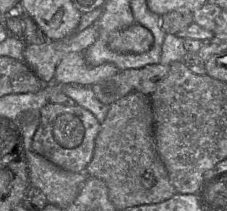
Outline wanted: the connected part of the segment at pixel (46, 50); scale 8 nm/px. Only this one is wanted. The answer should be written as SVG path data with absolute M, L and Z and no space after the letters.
M97 24L85 28L80 33L57 41L46 41L42 44L27 45L23 50L24 62L44 83L54 81L56 67L69 53L84 51L96 42L99 37Z

